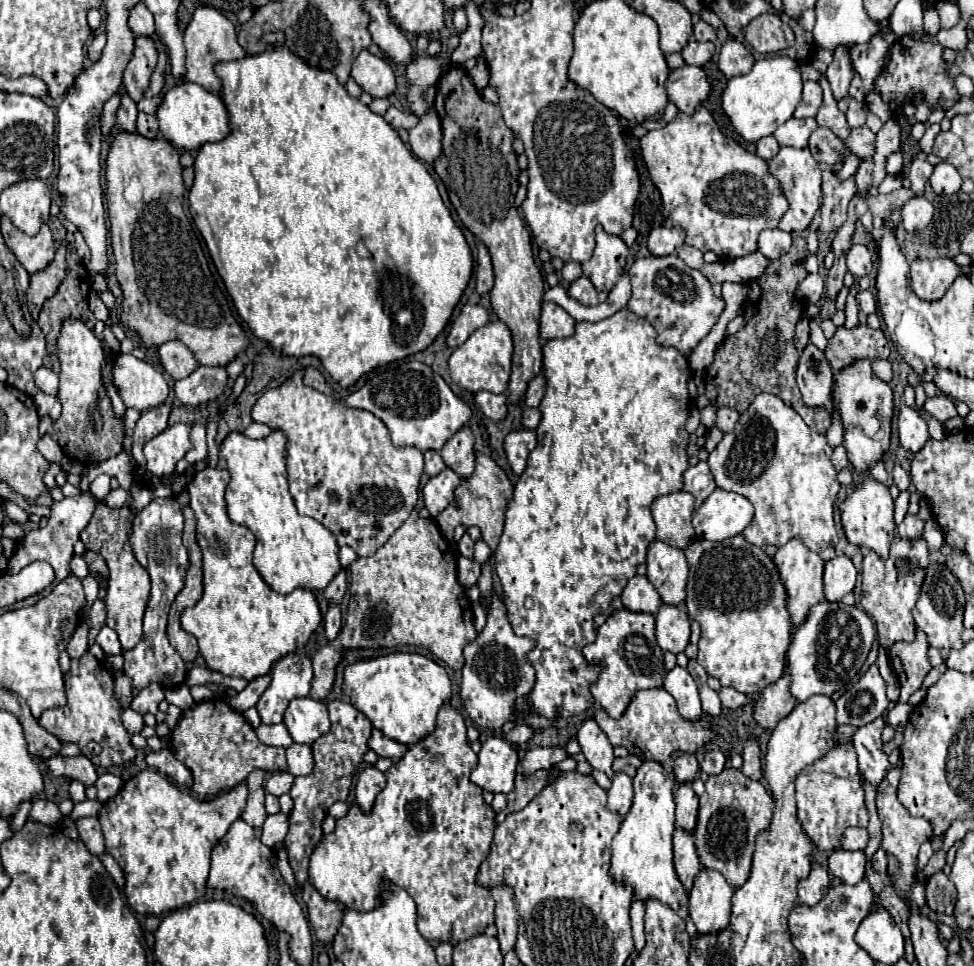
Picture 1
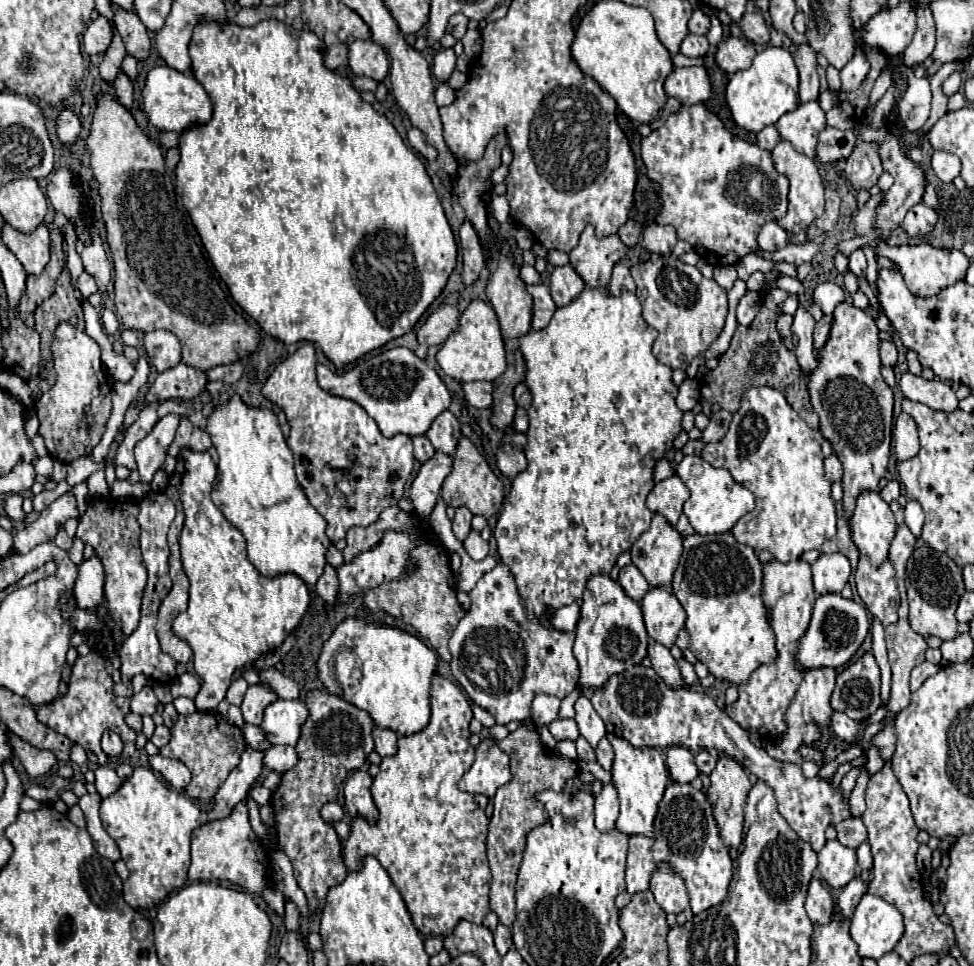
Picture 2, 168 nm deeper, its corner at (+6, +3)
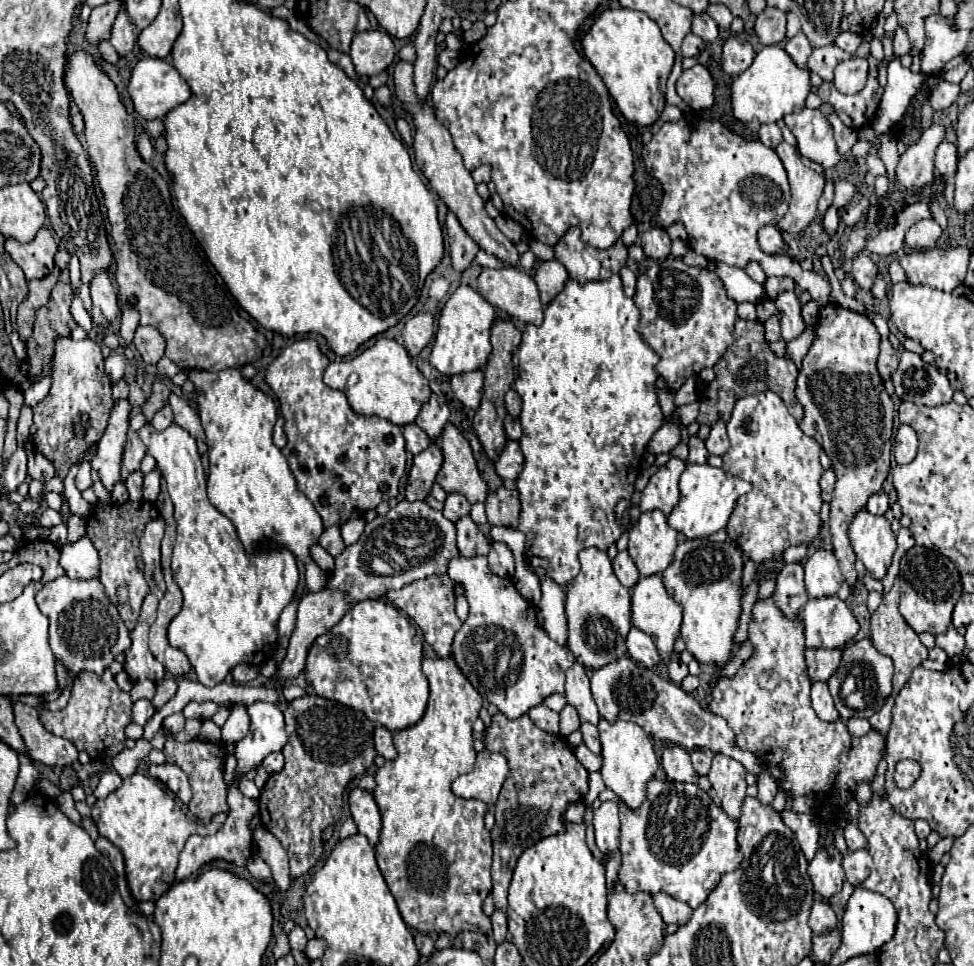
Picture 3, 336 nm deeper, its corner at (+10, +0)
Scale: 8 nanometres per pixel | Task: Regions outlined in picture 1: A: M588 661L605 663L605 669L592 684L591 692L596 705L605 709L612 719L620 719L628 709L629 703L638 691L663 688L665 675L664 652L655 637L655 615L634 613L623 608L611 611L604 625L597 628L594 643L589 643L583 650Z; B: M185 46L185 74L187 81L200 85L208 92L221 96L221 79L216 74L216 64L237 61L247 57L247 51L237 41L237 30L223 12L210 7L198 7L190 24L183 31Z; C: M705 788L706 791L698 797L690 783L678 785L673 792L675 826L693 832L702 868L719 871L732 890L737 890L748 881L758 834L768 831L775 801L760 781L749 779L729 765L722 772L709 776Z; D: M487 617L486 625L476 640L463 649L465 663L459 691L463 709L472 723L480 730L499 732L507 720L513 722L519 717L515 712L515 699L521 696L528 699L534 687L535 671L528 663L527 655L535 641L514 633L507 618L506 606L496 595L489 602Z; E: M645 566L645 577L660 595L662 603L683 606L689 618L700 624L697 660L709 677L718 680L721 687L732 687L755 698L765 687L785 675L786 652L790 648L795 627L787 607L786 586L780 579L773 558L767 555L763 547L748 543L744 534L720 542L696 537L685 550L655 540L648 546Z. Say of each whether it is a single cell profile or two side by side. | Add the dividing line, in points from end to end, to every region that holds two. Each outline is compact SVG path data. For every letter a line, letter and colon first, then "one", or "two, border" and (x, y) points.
A: one
B: one
C: two, border (699, 797), (697, 815), (693, 832)
D: one
E: two, border (684, 550), (688, 574), (685, 589), (686, 596), (683, 605)

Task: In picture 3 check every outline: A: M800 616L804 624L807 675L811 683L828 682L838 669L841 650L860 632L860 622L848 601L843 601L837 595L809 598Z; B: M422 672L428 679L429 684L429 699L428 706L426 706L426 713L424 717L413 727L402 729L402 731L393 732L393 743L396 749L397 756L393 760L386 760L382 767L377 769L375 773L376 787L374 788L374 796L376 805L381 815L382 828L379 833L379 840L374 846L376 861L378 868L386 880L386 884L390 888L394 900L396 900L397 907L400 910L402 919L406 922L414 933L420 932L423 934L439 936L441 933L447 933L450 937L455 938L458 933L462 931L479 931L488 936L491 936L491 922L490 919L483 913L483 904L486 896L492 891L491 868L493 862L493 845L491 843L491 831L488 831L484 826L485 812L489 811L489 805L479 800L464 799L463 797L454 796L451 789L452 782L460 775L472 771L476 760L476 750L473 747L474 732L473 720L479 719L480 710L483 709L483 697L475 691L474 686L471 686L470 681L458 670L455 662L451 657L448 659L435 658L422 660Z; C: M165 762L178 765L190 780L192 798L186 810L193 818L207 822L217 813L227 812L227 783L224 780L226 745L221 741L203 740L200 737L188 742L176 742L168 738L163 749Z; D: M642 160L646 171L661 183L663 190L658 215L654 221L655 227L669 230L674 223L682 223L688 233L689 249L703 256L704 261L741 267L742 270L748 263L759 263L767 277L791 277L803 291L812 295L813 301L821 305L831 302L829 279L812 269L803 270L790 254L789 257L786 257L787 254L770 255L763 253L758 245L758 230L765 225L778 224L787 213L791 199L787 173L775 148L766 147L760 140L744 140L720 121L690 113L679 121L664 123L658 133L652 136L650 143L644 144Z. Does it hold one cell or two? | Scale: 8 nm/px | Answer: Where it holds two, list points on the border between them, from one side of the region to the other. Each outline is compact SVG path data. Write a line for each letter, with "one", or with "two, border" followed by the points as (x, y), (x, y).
A: two, border (805, 650), (823, 649), (840, 650)
B: one
C: one
D: one

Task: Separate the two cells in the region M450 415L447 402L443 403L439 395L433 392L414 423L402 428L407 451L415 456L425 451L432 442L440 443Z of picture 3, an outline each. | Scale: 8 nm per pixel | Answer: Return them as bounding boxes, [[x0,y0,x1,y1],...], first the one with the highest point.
[[414,392,450,443],[402,423,432,456]]

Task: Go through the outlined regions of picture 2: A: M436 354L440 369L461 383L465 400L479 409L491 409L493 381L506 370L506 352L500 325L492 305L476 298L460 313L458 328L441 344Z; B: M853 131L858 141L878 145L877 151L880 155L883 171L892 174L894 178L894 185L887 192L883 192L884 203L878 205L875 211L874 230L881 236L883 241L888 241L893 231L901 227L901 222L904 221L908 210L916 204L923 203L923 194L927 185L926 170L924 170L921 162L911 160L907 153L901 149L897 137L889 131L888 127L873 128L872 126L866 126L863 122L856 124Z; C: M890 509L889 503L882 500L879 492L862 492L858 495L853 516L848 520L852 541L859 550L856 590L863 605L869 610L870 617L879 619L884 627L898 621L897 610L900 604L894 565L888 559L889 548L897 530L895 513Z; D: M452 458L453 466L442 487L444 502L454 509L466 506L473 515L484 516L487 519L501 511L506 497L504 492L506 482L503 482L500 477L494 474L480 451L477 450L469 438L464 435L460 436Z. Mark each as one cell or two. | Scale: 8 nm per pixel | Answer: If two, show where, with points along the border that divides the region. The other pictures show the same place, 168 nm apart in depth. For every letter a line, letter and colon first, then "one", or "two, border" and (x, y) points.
A: two, border (492, 382), (472, 380), (461, 383)
B: one
C: two, border (859, 553), (863, 553), (875, 566), (889, 559)
D: one

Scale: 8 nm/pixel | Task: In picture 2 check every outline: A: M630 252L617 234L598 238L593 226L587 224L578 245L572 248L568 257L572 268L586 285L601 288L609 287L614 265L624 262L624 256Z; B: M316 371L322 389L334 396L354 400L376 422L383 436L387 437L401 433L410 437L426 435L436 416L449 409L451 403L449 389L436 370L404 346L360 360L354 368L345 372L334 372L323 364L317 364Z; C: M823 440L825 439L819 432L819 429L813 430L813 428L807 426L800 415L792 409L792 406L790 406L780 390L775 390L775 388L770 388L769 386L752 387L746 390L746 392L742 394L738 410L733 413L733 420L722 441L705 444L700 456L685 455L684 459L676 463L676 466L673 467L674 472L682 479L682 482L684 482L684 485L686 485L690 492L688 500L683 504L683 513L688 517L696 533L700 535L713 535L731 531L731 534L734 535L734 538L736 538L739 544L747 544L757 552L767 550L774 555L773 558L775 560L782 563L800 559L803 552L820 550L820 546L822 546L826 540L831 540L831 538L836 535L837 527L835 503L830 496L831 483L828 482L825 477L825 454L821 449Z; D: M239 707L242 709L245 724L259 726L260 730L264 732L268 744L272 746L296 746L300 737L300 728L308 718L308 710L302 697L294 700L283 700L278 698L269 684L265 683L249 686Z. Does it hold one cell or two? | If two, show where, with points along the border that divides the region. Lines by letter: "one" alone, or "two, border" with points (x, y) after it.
A: one
B: one
C: two, border (701, 455), (716, 467), (725, 468), (754, 496), (754, 506), (733, 524), (731, 530)
D: two, border (278, 698), (263, 710), (259, 726)

